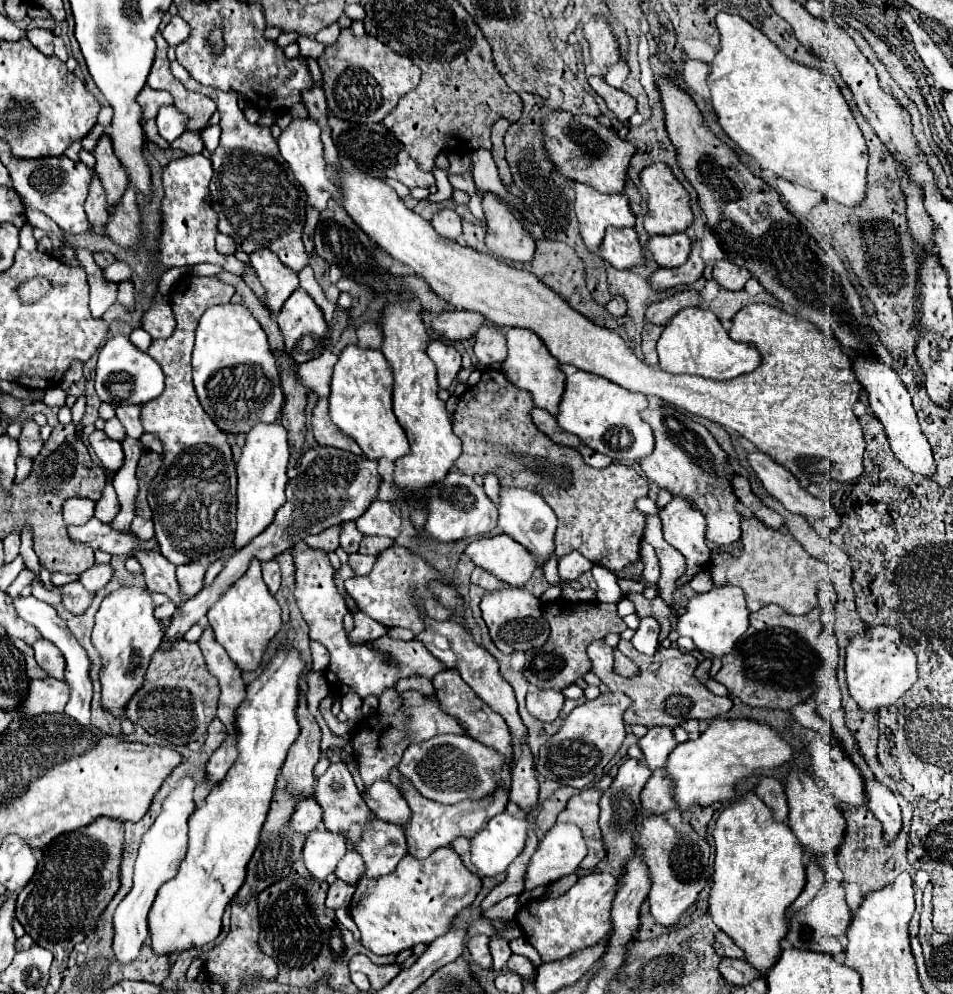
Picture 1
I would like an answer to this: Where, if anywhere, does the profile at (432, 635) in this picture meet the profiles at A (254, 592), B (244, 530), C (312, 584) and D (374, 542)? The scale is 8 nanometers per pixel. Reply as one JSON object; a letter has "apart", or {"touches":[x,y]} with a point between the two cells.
{"A":"apart","B":"apart","C":{"touches":[431,652]},"D":"apart"}

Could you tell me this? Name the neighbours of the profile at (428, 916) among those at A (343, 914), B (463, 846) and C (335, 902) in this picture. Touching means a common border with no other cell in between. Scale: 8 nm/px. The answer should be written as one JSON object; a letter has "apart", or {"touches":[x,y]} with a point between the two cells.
{"A":{"touches":[355,924]},"B":{"touches":[463,862]},"C":{"touches":[352,896]}}

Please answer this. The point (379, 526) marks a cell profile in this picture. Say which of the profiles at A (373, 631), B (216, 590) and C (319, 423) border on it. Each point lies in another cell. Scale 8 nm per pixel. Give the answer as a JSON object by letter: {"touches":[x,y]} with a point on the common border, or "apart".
{"A":"apart","B":{"touches":[365,511]},"C":"apart"}

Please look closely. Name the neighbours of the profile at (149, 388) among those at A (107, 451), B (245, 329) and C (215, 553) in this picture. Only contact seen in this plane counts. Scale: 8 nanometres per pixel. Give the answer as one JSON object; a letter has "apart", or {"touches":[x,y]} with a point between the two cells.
{"A":"apart","B":"apart","C":{"touches":[163,374]}}

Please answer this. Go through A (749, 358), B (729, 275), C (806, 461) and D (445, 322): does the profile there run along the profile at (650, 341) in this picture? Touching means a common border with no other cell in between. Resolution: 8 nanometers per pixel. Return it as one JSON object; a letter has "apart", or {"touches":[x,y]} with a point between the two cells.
{"A":{"touches":[656,346]},"B":"apart","C":{"touches":[650,364]},"D":"apart"}

